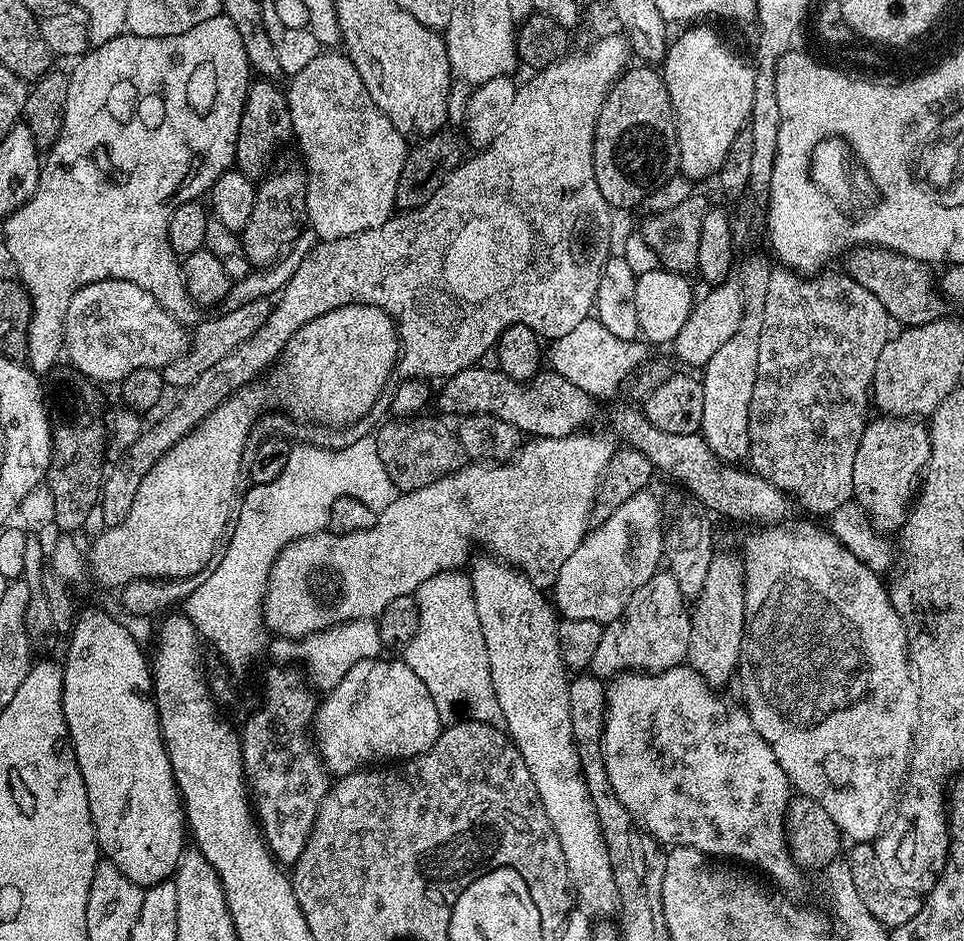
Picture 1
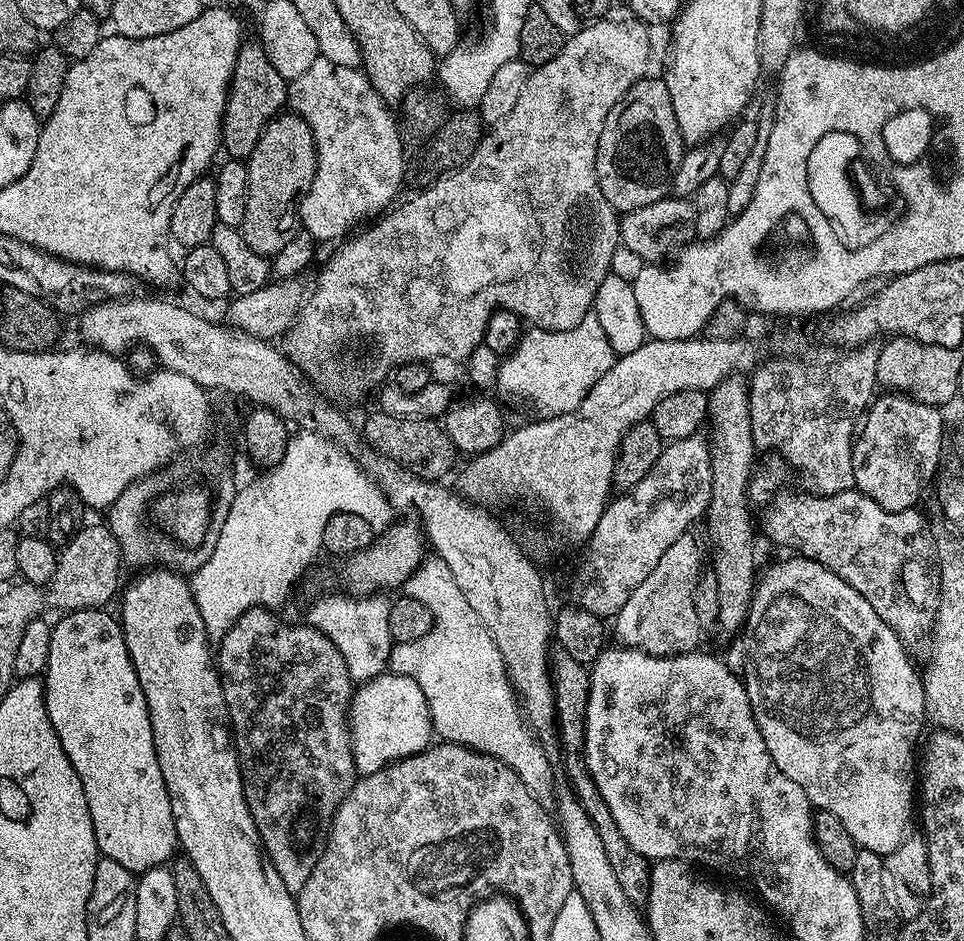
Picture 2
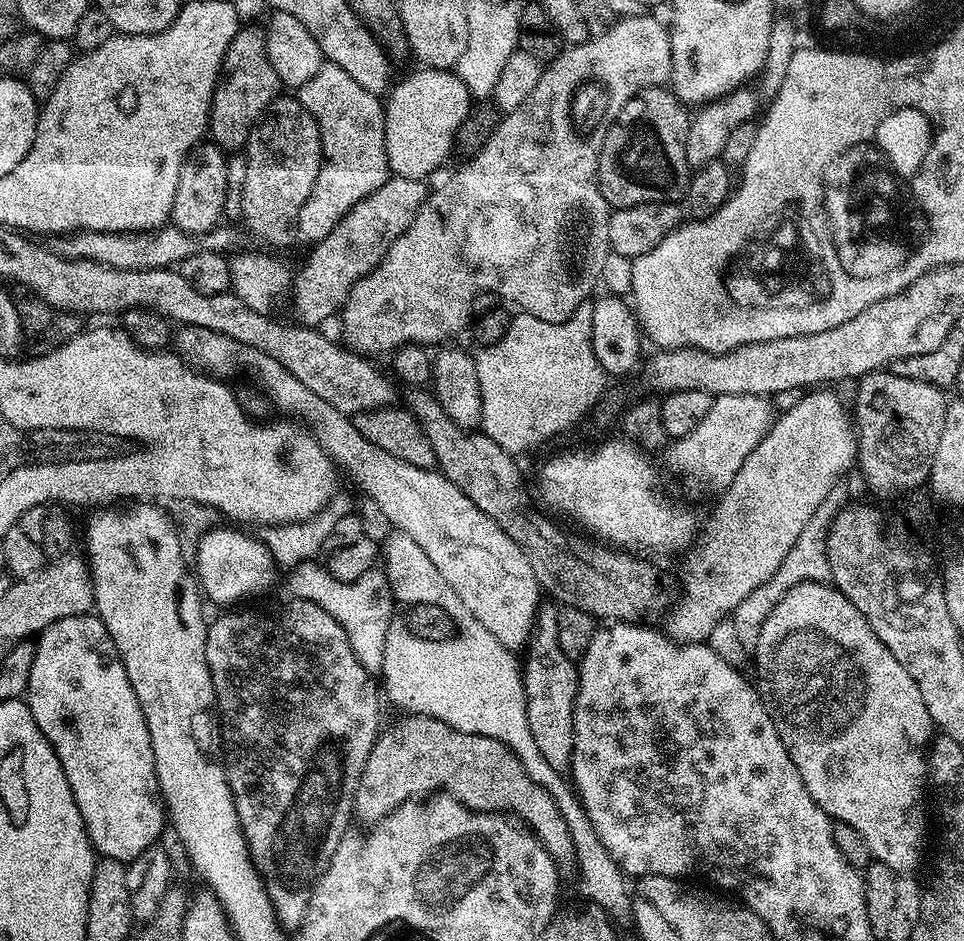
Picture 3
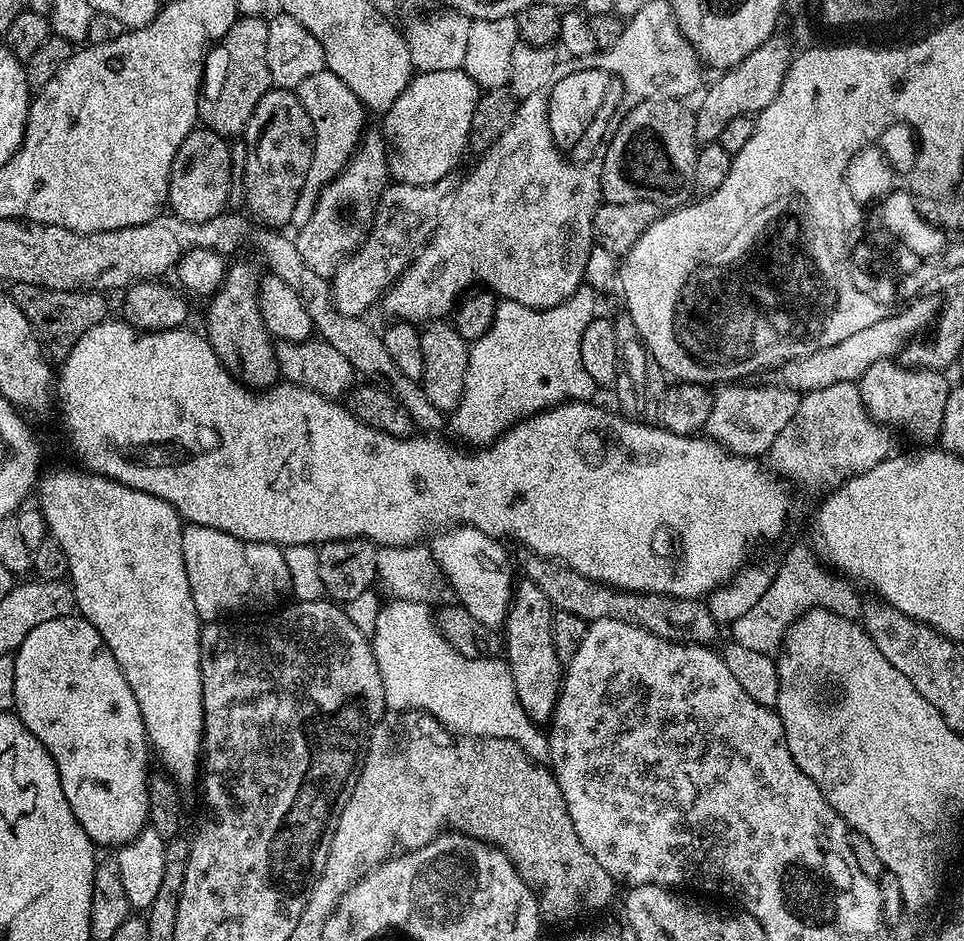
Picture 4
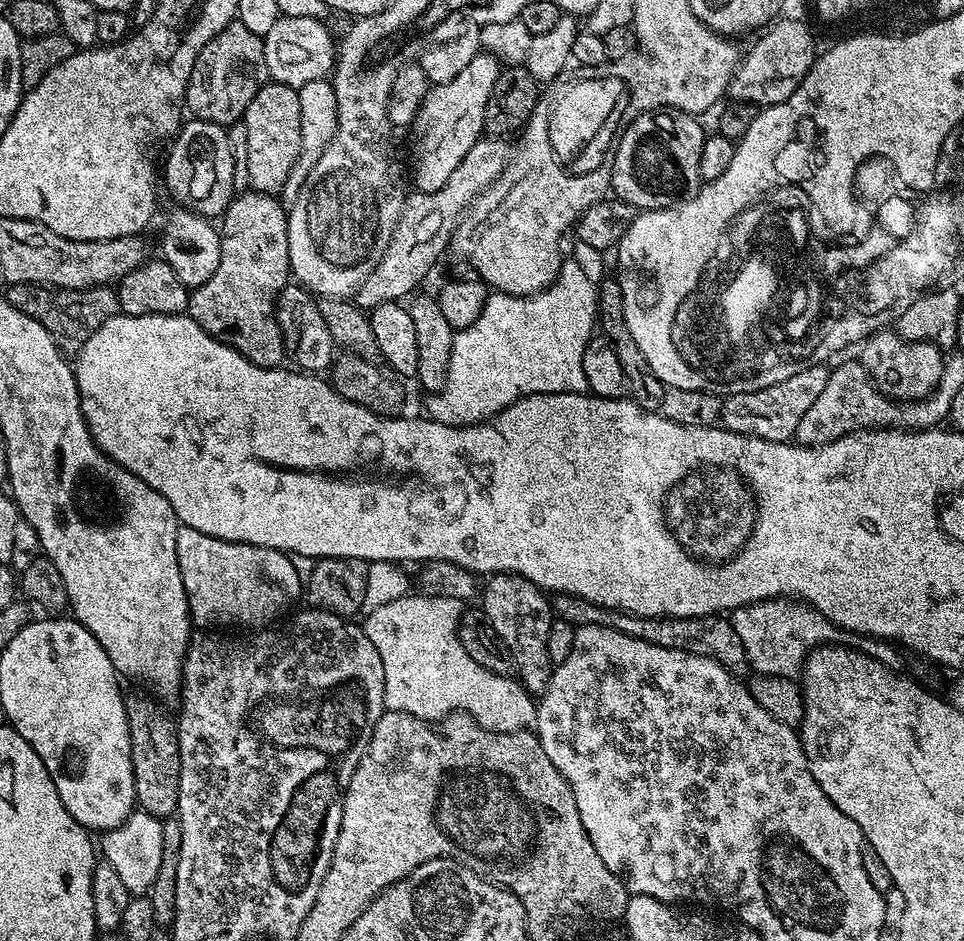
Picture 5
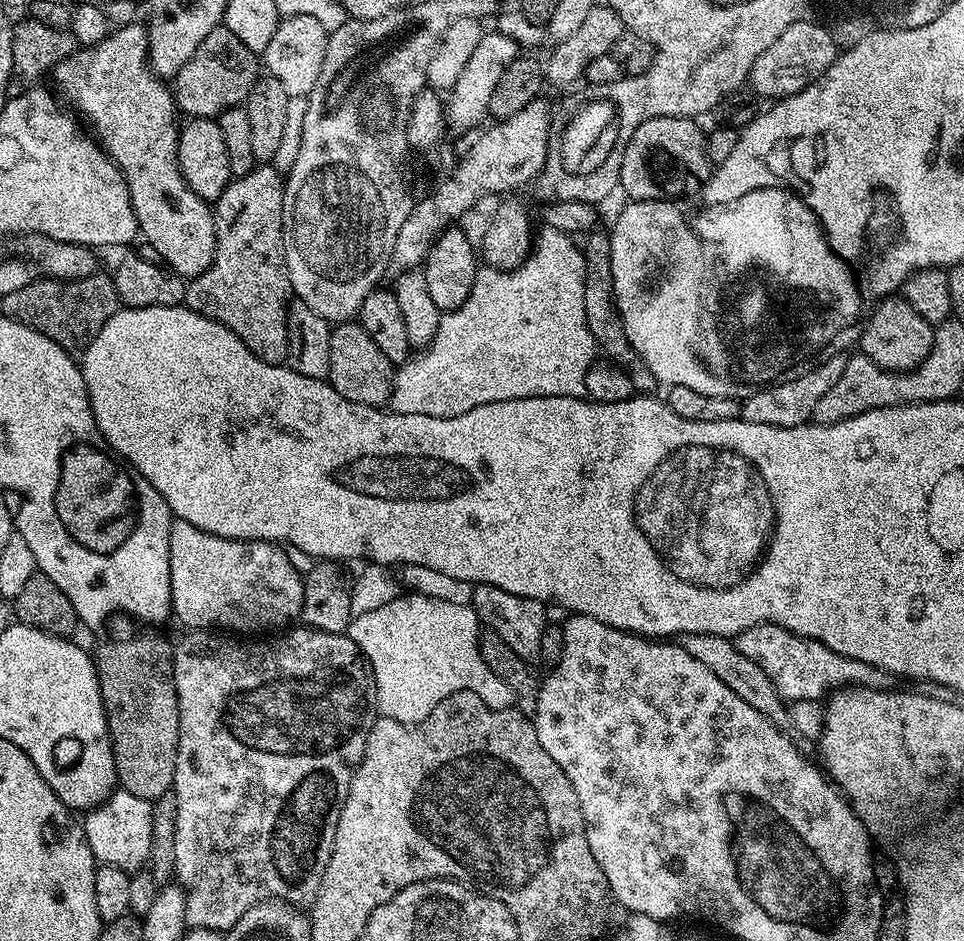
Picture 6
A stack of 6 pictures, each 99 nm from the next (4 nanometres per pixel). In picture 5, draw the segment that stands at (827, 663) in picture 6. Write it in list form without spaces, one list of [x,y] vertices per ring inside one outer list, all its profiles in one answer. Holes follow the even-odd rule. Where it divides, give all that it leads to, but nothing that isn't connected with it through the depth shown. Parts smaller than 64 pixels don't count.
[[[788,598],[759,600],[756,604],[747,604],[745,608],[735,608],[730,619],[734,634],[742,638],[749,665],[762,676],[799,677],[813,648],[827,643],[839,644],[842,640],[841,629],[835,624],[831,624],[819,612],[805,610]]]

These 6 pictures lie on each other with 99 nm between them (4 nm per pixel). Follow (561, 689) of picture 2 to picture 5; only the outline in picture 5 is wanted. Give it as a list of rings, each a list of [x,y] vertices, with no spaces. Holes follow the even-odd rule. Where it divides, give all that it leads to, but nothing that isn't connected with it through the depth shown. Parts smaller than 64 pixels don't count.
[[[498,572],[485,580],[488,581],[485,584],[483,581],[479,607],[494,626],[498,638],[502,638],[510,650],[521,686],[533,697],[539,698],[550,686],[554,667],[550,662],[550,654],[546,654],[546,638],[554,619],[553,605],[542,589],[534,586],[534,582],[515,576],[513,572]]]

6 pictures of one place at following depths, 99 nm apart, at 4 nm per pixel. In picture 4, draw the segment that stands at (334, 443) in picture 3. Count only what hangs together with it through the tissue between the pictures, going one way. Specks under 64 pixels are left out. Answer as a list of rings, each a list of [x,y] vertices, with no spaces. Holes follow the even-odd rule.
[[[468,524],[437,531],[433,536],[436,537],[430,541],[432,556],[444,572],[455,599],[470,610],[478,622],[486,622],[486,626],[491,628],[503,625],[514,591],[512,564],[508,561],[507,550],[500,545],[503,543],[497,537]]]

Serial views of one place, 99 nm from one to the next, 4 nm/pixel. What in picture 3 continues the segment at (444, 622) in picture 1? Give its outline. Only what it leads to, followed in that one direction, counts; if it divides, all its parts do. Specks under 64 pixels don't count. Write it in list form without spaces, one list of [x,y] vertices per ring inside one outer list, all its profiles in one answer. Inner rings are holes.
[[[395,530],[389,531],[387,534],[392,537],[392,544],[383,541],[382,571],[386,575],[392,572],[392,579],[389,580],[390,586],[396,584],[392,595],[400,592],[400,596],[420,596],[420,604],[429,604],[431,600],[440,600],[438,604],[448,604],[448,608],[452,608],[450,618],[455,620],[457,630],[456,635],[442,642],[425,640],[423,644],[396,644],[396,648],[392,648],[392,644],[386,644],[386,654],[382,662],[382,679],[384,679],[384,684],[382,680],[382,692],[387,703],[389,700],[390,703],[405,708],[403,710],[405,713],[429,716],[438,722],[446,722],[446,726],[450,726],[454,730],[462,730],[466,734],[482,734],[486,738],[496,738],[498,742],[506,745],[516,755],[518,762],[522,762],[526,774],[530,774],[530,778],[534,782],[538,782],[538,786],[545,788],[550,794],[550,798],[554,798],[554,802],[558,806],[558,814],[562,814],[562,818],[565,819],[566,830],[570,830],[570,838],[574,842],[576,851],[574,865],[576,864],[577,870],[580,871],[581,894],[591,903],[615,917],[617,921],[619,921],[618,919],[631,921],[632,892],[624,871],[616,865],[614,858],[606,850],[606,846],[602,846],[573,785],[558,770],[553,770],[550,762],[546,762],[546,757],[539,752],[538,746],[534,743],[534,737],[530,734],[530,722],[526,720],[524,674],[517,653],[502,646],[502,642],[498,642],[498,638],[494,638],[494,634],[490,634],[490,630],[486,630],[486,626],[482,626],[482,622],[478,622],[478,618],[474,618],[470,614],[470,610],[466,610],[462,598],[452,596],[454,586],[444,588],[444,580],[440,580],[440,576],[436,576],[436,572],[432,572],[434,562],[428,564],[429,556],[426,555],[426,550],[422,550],[422,546],[416,548],[418,542],[414,542],[414,538],[410,538],[410,534]],[[416,576],[436,576],[436,580],[432,580],[432,584],[436,584],[436,588],[432,588],[432,592],[428,592],[428,588],[424,588],[424,592],[420,592],[420,584],[416,584]]]

